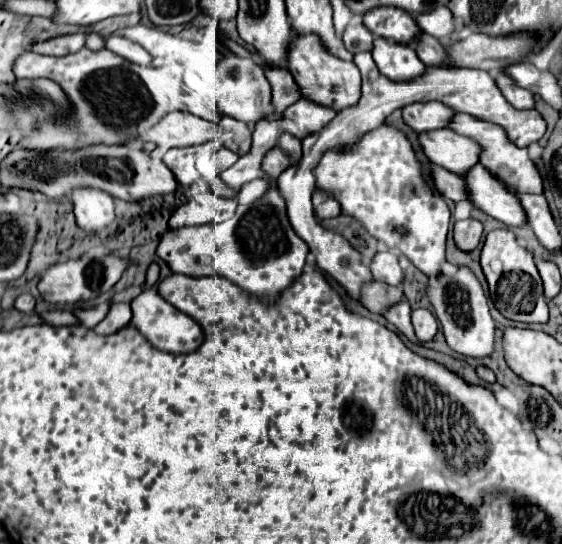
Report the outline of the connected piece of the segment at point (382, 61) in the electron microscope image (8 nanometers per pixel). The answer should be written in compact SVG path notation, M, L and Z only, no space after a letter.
M375 38L373 46L373 60L381 74L385 74L387 78L403 82L425 74L425 64L421 64L421 60L417 58L415 48L395 44L385 38Z

